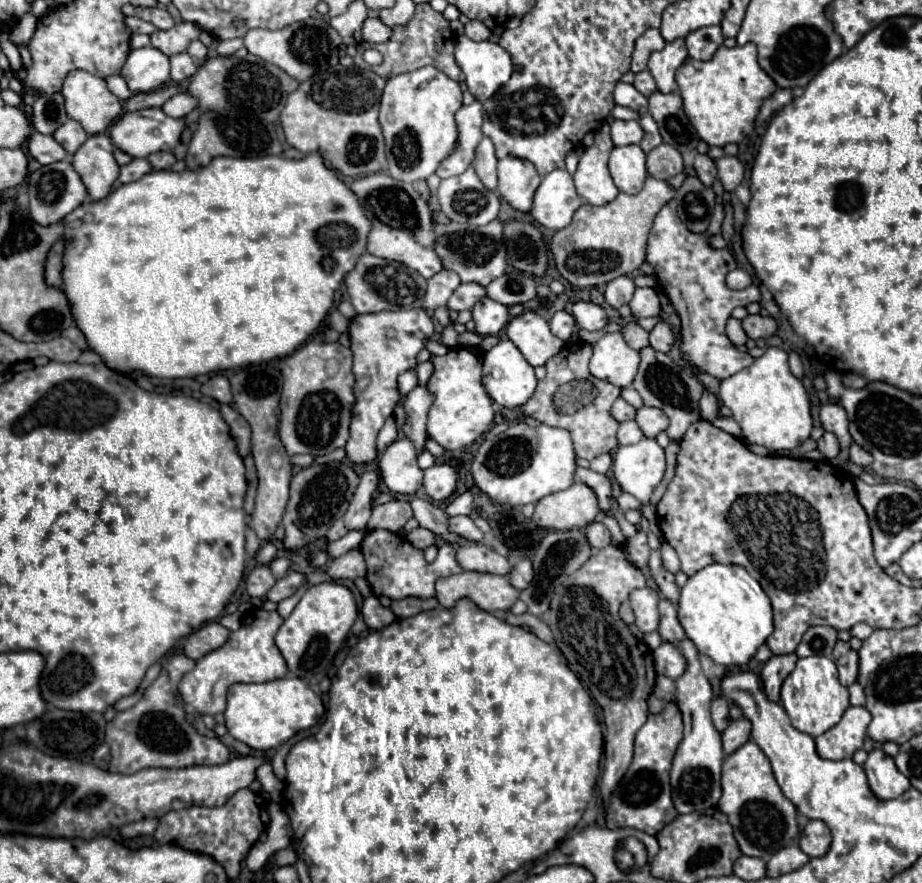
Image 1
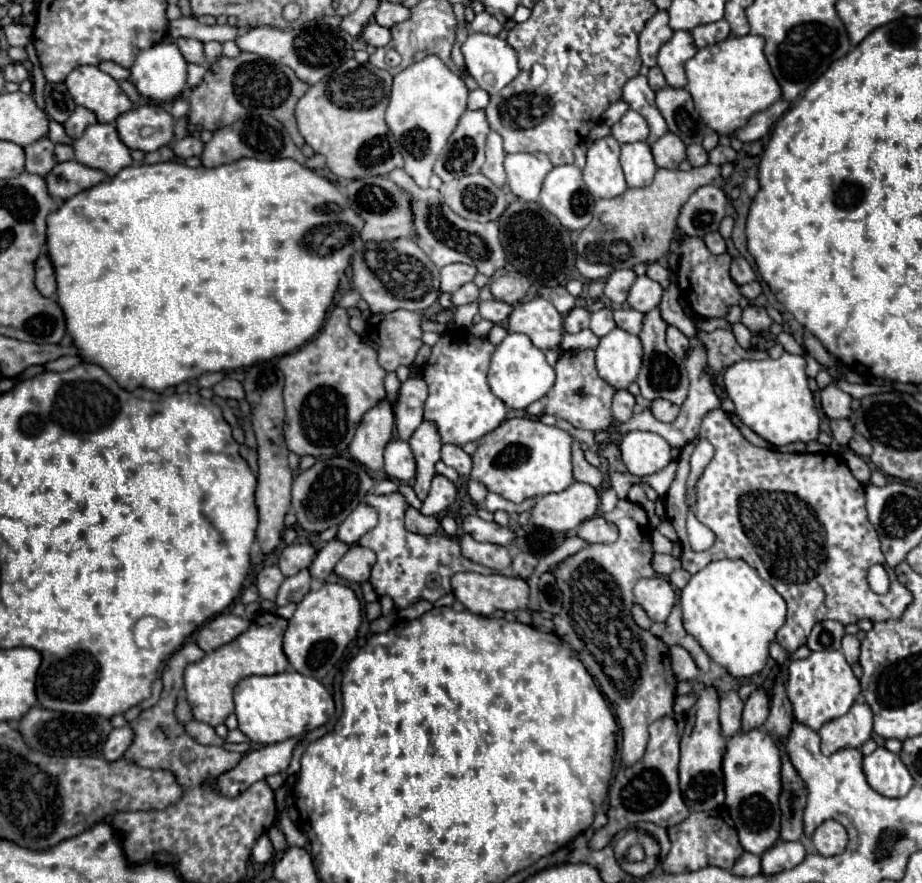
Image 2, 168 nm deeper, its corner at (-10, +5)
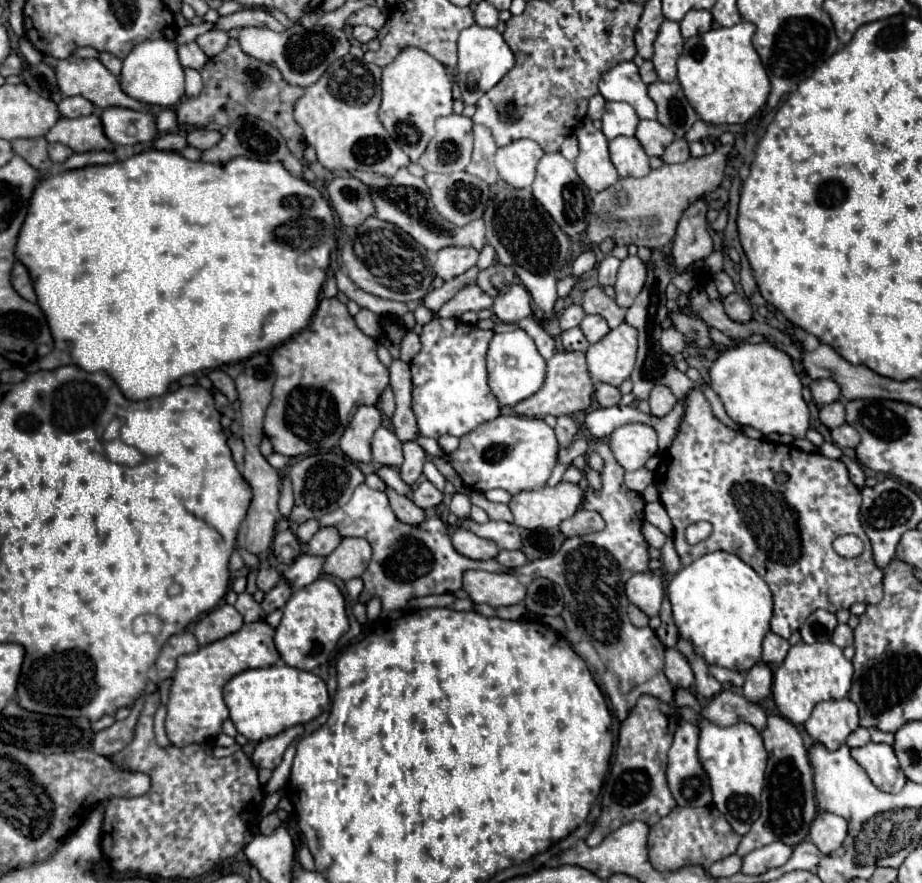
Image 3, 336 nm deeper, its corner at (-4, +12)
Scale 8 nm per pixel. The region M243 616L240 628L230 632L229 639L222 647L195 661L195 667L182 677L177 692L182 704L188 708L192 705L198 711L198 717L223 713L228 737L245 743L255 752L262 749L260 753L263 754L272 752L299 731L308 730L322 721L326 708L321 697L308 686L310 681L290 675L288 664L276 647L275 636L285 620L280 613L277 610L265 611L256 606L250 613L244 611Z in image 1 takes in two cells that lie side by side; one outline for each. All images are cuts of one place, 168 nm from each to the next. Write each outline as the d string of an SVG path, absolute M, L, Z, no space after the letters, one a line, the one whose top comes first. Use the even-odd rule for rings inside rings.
M259 606L250 613L244 611L243 616L240 628L230 632L226 643L195 661L195 667L185 673L178 684L180 701L188 708L192 705L198 711L198 717L223 713L227 706L227 691L236 683L266 683L290 675L288 664L275 643L276 633L285 619L277 610L265 611Z
M287 675L266 683L236 683L227 691L227 706L223 715L230 739L241 741L253 751L272 752L299 731L308 730L324 719L326 708L321 697L314 693L310 681Z

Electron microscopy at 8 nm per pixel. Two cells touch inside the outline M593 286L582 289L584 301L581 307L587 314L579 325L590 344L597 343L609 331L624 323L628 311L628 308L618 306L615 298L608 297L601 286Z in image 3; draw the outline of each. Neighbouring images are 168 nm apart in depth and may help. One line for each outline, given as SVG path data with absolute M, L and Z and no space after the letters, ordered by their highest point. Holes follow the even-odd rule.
M593 284L594 287L587 289L584 287L581 307L587 314L601 315L606 319L610 330L625 322L628 308L618 306L615 298L608 297L603 288Z
M586 314L579 328L582 329L590 344L597 343L604 335L611 331L606 319L596 314Z

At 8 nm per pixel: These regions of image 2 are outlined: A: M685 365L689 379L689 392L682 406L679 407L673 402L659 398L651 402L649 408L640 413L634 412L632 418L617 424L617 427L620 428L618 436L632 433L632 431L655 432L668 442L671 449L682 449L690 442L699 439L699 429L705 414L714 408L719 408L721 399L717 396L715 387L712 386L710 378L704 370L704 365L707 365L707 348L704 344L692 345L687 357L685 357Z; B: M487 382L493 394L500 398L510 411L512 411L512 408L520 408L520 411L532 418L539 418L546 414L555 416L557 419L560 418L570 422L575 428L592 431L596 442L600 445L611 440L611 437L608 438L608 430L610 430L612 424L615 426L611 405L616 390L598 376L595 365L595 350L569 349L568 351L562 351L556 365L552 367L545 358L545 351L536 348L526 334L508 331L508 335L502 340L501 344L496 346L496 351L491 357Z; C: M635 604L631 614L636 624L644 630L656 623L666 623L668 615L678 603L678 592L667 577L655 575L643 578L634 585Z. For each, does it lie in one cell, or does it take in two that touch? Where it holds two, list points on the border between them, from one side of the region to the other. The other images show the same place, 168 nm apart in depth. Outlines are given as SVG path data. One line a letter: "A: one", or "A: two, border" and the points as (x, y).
A: two, border (681, 407), (675, 418), (668, 422), (657, 419), (649, 408)
B: two, border (554, 367), (554, 383), (549, 390), (522, 410)
C: two, border (635, 603), (643, 612), (653, 622)

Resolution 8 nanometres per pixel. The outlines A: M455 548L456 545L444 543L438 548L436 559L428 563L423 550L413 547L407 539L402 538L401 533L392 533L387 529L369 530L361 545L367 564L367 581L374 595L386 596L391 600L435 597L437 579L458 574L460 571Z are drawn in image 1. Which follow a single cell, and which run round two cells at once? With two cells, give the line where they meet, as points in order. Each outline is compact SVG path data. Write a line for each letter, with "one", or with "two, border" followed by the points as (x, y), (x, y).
A: one

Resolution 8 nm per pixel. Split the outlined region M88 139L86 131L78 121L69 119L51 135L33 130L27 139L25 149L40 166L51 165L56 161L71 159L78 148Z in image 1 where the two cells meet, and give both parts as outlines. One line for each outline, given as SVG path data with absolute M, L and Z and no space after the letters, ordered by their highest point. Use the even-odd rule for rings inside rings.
M69 119L64 125L58 127L53 136L65 149L68 159L71 159L82 143L88 139L88 135L82 125L78 121L73 121L73 119Z
M35 130L28 137L25 149L28 156L36 159L40 166L68 159L65 149L54 139L54 136L44 135Z

